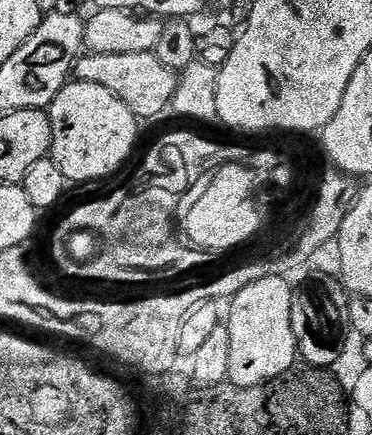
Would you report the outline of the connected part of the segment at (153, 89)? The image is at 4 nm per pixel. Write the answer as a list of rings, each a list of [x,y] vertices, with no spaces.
[[[114,52],[113,54],[85,53],[77,58],[74,67],[74,78],[78,82],[89,82],[114,92],[134,112],[137,119],[156,118],[163,110],[172,105],[172,97],[176,95],[178,81],[177,71],[171,70],[162,60],[158,60],[155,52]]]

